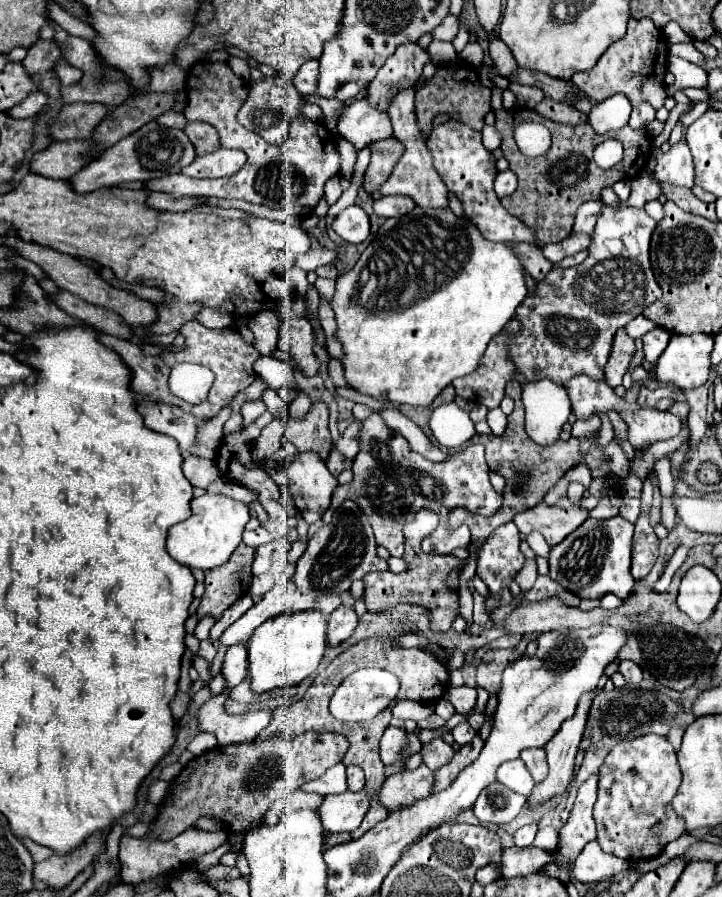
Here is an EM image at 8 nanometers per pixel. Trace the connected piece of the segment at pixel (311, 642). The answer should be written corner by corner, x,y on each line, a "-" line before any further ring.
310,609
294,615
272,617
272,621
264,621
264,625
256,629
248,641
248,675
252,677
252,689
256,693
298,685
316,671
328,647
326,617
328,615
320,609

